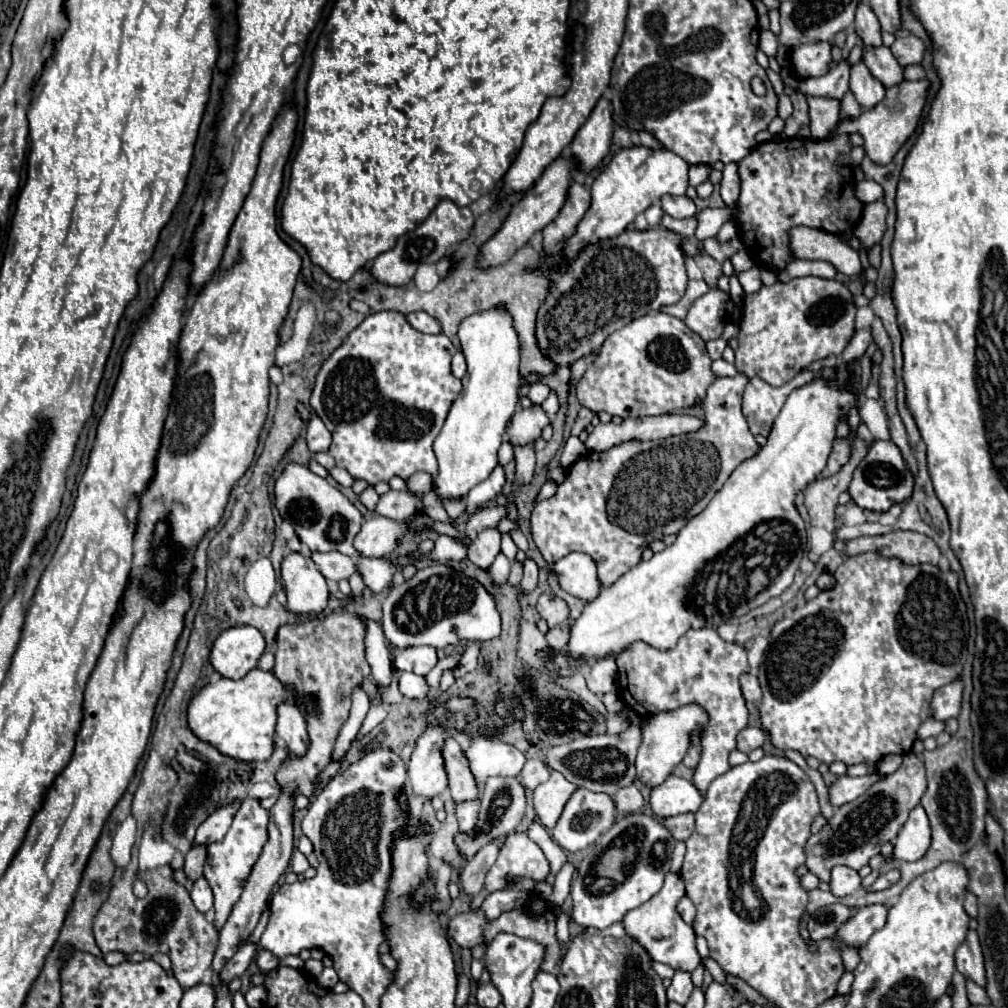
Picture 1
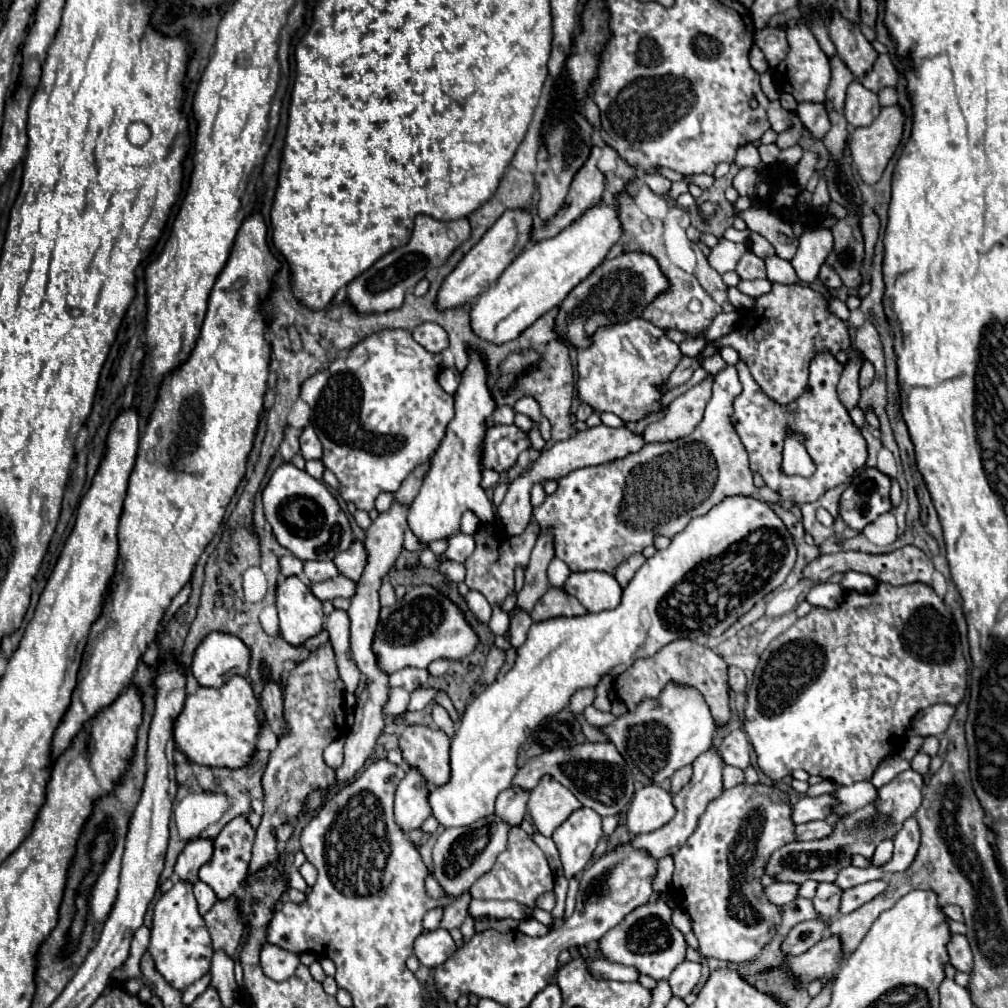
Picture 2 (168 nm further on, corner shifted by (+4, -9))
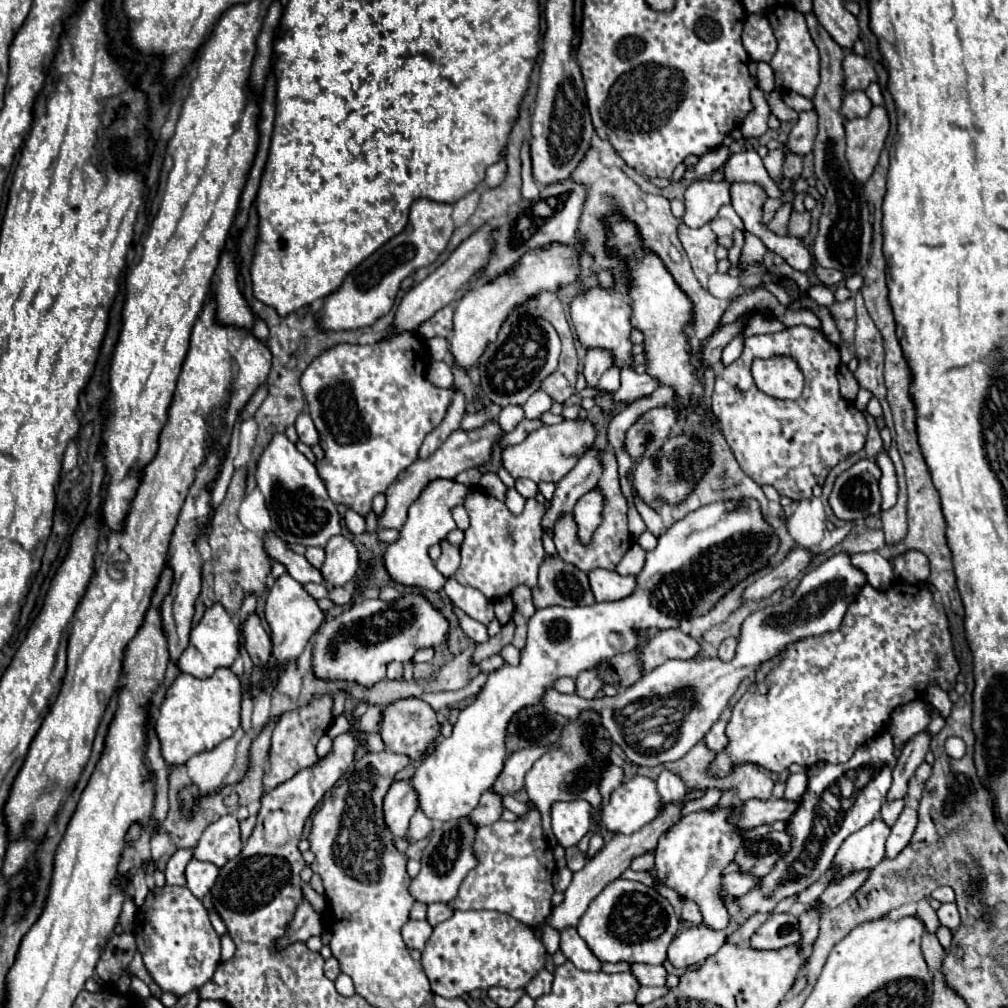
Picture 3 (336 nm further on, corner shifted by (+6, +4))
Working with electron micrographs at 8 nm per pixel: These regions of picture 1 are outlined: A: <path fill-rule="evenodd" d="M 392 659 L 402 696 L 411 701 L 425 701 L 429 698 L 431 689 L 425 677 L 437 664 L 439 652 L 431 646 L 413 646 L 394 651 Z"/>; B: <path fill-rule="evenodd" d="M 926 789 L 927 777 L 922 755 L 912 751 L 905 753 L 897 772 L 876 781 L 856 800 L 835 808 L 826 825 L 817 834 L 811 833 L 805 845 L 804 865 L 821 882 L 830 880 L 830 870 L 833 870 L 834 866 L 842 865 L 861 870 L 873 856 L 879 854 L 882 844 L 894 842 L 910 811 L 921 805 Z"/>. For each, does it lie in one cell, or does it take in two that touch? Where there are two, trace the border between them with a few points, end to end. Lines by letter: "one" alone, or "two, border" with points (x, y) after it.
A: two, border (398, 673), (410, 671), (425, 676)
B: one

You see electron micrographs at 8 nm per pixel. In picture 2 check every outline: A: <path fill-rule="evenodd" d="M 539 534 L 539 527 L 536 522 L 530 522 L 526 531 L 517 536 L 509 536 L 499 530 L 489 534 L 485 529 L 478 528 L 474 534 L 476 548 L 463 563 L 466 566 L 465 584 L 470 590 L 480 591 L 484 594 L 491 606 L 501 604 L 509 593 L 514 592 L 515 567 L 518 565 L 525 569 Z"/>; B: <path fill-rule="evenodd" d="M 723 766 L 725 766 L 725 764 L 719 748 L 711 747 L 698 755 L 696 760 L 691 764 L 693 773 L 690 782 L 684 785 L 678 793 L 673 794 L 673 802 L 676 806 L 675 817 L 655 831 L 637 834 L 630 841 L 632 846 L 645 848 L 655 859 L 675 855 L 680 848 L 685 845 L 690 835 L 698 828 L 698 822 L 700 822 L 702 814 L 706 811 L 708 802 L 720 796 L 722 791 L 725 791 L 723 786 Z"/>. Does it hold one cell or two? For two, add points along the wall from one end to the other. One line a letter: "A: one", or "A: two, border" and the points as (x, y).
A: one
B: one

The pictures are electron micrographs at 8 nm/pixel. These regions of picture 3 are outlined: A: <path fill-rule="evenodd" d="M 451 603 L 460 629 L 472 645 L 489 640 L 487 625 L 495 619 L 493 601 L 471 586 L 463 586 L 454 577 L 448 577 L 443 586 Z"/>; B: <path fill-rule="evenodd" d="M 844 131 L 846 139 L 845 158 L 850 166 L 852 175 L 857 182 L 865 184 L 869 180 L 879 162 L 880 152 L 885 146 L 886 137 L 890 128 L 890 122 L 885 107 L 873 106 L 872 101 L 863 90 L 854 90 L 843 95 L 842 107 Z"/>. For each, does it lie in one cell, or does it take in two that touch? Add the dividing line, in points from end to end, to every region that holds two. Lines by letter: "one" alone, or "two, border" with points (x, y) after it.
A: two, border (453, 605), (457, 605), (470, 616), (486, 625)
B: two, border (873, 106), (866, 116), (845, 119)

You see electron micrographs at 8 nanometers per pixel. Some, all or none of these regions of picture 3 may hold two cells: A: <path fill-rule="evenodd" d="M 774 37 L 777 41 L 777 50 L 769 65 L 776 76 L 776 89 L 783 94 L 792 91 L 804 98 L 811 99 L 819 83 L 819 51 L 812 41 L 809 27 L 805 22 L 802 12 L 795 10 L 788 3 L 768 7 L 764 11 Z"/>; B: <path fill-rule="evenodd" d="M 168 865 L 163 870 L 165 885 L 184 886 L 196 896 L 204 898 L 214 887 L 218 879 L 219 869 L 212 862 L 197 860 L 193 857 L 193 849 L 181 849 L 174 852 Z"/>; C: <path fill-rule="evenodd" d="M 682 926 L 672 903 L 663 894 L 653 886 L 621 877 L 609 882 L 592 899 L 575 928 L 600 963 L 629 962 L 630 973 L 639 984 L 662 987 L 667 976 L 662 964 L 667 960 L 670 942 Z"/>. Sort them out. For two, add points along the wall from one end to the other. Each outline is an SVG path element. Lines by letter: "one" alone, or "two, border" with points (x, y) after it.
A: one
B: two, border (193, 857), (184, 868), (185, 884)
C: two, border (630, 965), (633, 962), (661, 965)

